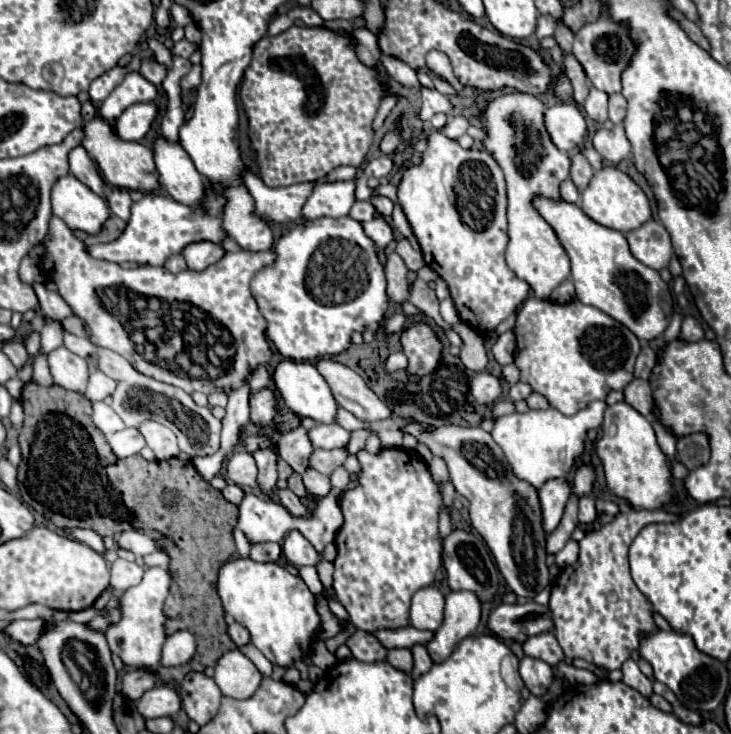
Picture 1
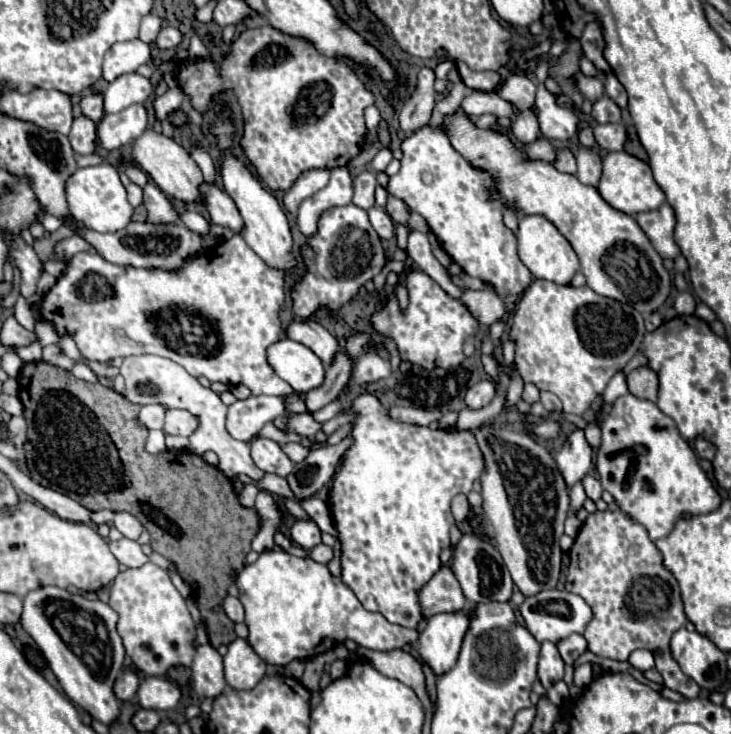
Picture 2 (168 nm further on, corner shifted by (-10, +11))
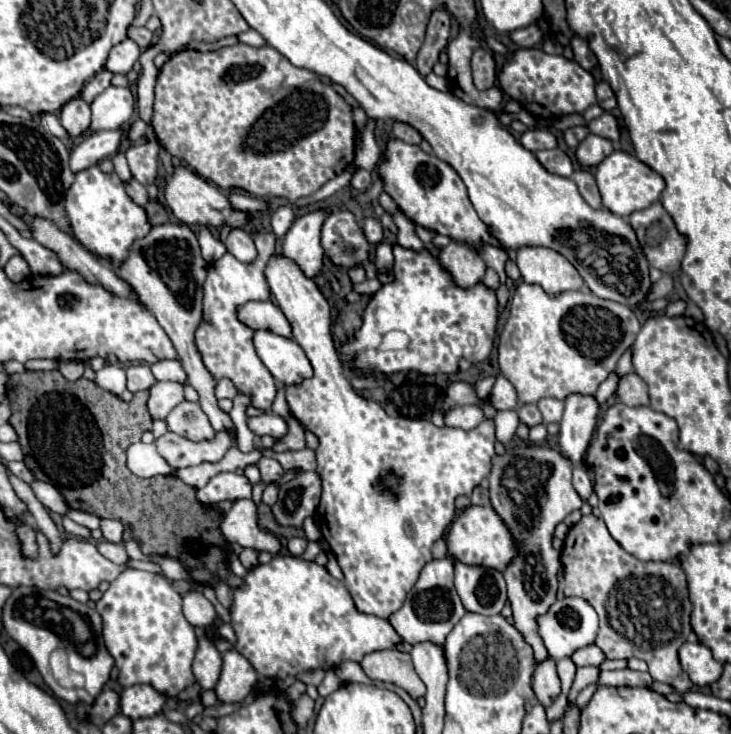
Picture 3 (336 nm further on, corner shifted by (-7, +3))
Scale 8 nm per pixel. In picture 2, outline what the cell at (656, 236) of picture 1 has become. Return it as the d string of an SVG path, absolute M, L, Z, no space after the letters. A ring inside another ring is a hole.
M662 203L658 209L652 211L642 211L634 219L640 225L640 229L648 235L650 243L660 253L660 257L674 259L680 255L680 247L674 241L676 219L668 203Z

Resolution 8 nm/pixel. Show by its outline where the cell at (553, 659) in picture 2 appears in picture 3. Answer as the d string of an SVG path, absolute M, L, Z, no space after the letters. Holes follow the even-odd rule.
M551 657L537 663L535 673L533 673L533 691L535 691L537 701L543 707L549 707L551 701L559 695L561 683L559 683L555 661Z

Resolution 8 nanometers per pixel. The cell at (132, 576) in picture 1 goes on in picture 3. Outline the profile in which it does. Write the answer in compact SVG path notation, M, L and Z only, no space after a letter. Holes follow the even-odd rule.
M103 541L103 543L99 543L97 545L97 549L99 549L99 553L103 555L103 557L107 557L109 561L113 561L113 563L117 563L117 565L125 565L127 563L127 551L125 551L125 547L123 547L123 543L111 543L111 541Z

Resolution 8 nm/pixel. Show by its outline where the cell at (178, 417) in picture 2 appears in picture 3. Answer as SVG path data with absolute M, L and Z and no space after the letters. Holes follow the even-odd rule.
M191 401L179 403L169 413L165 423L167 423L169 431L173 431L189 441L203 441L203 439L211 439L215 435L215 429L207 421L207 415L201 411L201 407L197 403L191 403Z

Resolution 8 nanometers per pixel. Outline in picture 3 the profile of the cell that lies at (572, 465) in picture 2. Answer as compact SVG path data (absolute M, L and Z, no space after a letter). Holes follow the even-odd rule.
M567 397L559 429L559 451L571 463L581 463L599 421L595 397Z

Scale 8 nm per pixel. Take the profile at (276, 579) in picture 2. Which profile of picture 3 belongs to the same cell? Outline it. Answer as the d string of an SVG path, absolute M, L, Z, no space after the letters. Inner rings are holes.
M293 555L273 557L267 565L257 565L245 575L243 583L235 589L231 625L237 635L235 649L249 659L259 675L277 679L283 679L287 675L295 677L301 671L317 667L333 669L347 659L361 661L367 653L379 649L397 649L397 645L403 641L389 621L359 613L345 585L339 579L331 577L325 567Z

